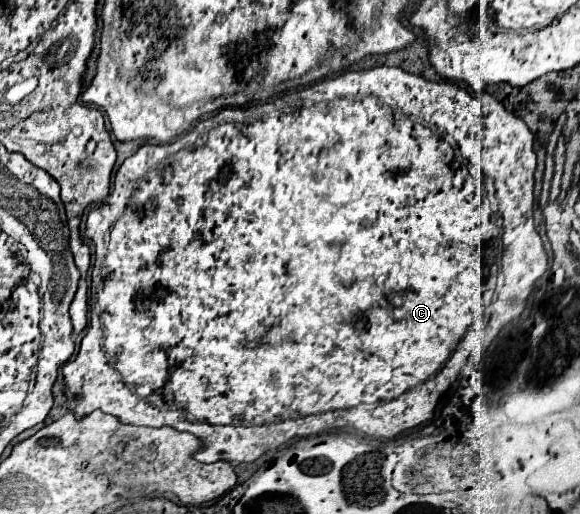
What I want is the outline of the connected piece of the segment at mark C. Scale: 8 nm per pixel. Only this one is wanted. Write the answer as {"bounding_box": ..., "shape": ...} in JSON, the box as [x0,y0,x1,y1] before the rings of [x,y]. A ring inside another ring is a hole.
{"bounding_box":[63,66,547,464],"shape":[[[377,66],[377,68],[371,68],[371,70],[361,70],[361,72],[343,72],[343,74],[336,74],[332,78],[326,77],[323,82],[320,80],[309,88],[303,88],[293,92],[287,92],[283,98],[275,100],[275,102],[269,102],[269,104],[257,104],[257,106],[249,106],[249,108],[225,108],[221,110],[217,116],[213,118],[207,118],[207,120],[201,120],[193,130],[189,130],[187,134],[191,134],[191,138],[185,140],[187,134],[179,136],[177,140],[173,142],[167,142],[167,144],[145,144],[141,146],[131,158],[127,158],[117,176],[115,176],[115,184],[113,184],[113,192],[109,194],[107,202],[95,210],[89,212],[89,218],[87,218],[87,226],[85,226],[85,234],[87,238],[95,244],[97,252],[103,248],[103,236],[105,232],[111,228],[111,236],[109,236],[109,246],[107,246],[107,254],[105,254],[105,264],[103,264],[103,290],[99,292],[97,300],[99,300],[99,306],[93,308],[91,312],[91,324],[87,328],[87,334],[81,342],[81,350],[77,354],[75,360],[67,362],[63,366],[63,376],[65,376],[65,384],[67,384],[67,398],[69,398],[69,408],[77,412],[77,416],[85,416],[93,410],[103,410],[107,414],[113,414],[117,416],[121,422],[125,424],[137,424],[137,426],[153,426],[153,428],[159,428],[159,426],[173,426],[175,430],[181,430],[181,432],[191,432],[195,434],[197,438],[203,440],[205,444],[205,450],[203,452],[197,452],[195,454],[195,460],[197,462],[205,462],[205,464],[211,464],[211,462],[217,462],[217,460],[231,460],[231,462],[255,462],[257,458],[261,458],[265,452],[269,450],[277,450],[281,446],[287,446],[291,444],[295,438],[303,438],[303,436],[317,436],[317,434],[323,434],[323,432],[331,432],[331,430],[347,430],[347,432],[357,432],[361,436],[371,436],[371,438],[381,438],[381,440],[393,440],[395,436],[423,424],[423,422],[429,422],[435,414],[435,406],[441,398],[443,392],[447,392],[451,388],[451,384],[455,384],[455,380],[459,378],[467,358],[472,353],[482,354],[483,357],[489,344],[493,342],[493,334],[499,334],[503,326],[507,326],[511,320],[519,318],[525,310],[525,304],[527,304],[527,298],[529,294],[533,292],[533,286],[535,286],[535,280],[543,276],[545,268],[547,268],[547,254],[545,254],[545,248],[543,248],[543,240],[535,228],[535,222],[533,222],[533,206],[535,206],[535,196],[533,196],[533,186],[535,186],[535,168],[537,168],[537,154],[535,154],[535,148],[533,148],[533,134],[529,132],[527,124],[513,116],[511,112],[505,110],[505,106],[495,100],[491,94],[482,94],[482,99],[471,90],[459,88],[459,82],[453,82],[445,78],[445,82],[431,82],[431,80],[423,80],[421,76],[415,76],[415,74],[406,72],[398,67],[389,66]],[[465,166],[465,174],[459,174],[457,170]],[[103,336],[105,336],[105,350],[107,354],[113,358],[115,364],[111,364],[111,358],[105,354],[103,350]],[[172,410],[179,410],[183,412],[189,420],[199,420],[199,422],[189,422],[183,418],[183,414],[177,414]],[[213,424],[263,424],[263,426],[213,426]]]}

